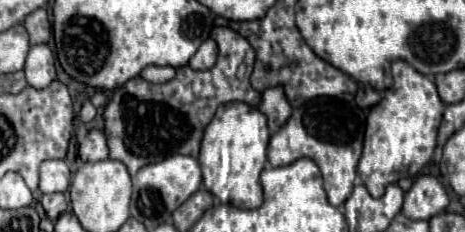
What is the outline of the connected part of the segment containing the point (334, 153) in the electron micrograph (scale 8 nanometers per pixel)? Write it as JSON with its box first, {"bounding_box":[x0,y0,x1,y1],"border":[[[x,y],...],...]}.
{"bounding_box":[267,99,365,207],"border":[[[313,99],[297,107],[289,123],[271,135],[267,153],[267,159],[273,167],[289,165],[301,157],[313,159],[315,165],[321,169],[329,203],[335,207],[343,205],[353,191],[353,181],[357,177],[357,163],[361,157],[365,133],[365,111],[359,107],[351,107],[349,103],[345,105],[335,107],[333,101],[327,103],[327,99]]]}

